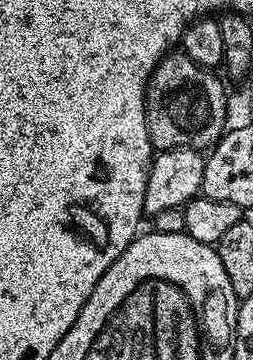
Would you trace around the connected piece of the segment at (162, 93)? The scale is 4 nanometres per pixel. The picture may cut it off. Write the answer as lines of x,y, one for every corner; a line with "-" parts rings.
171,52
158,61
158,67
152,71
146,82
146,123
148,136
155,151
164,150
200,150
213,147
227,129
226,90
222,87
223,79
207,67
196,64
187,54

